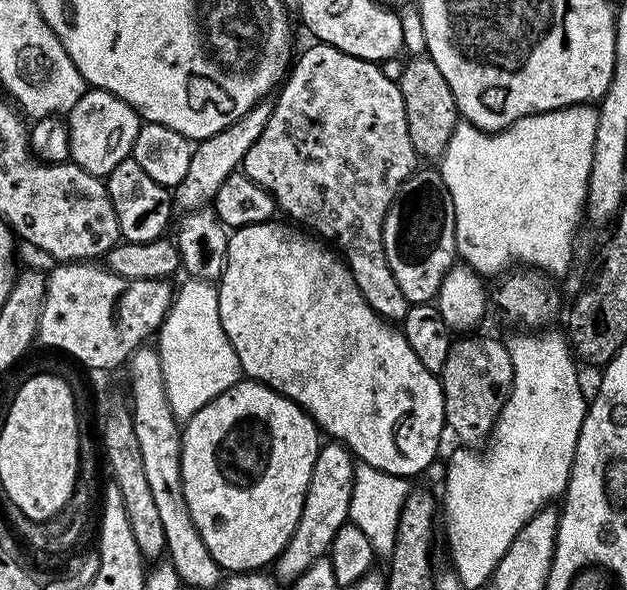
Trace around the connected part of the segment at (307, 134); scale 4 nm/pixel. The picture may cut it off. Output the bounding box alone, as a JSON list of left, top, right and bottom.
[240,41,416,321]

